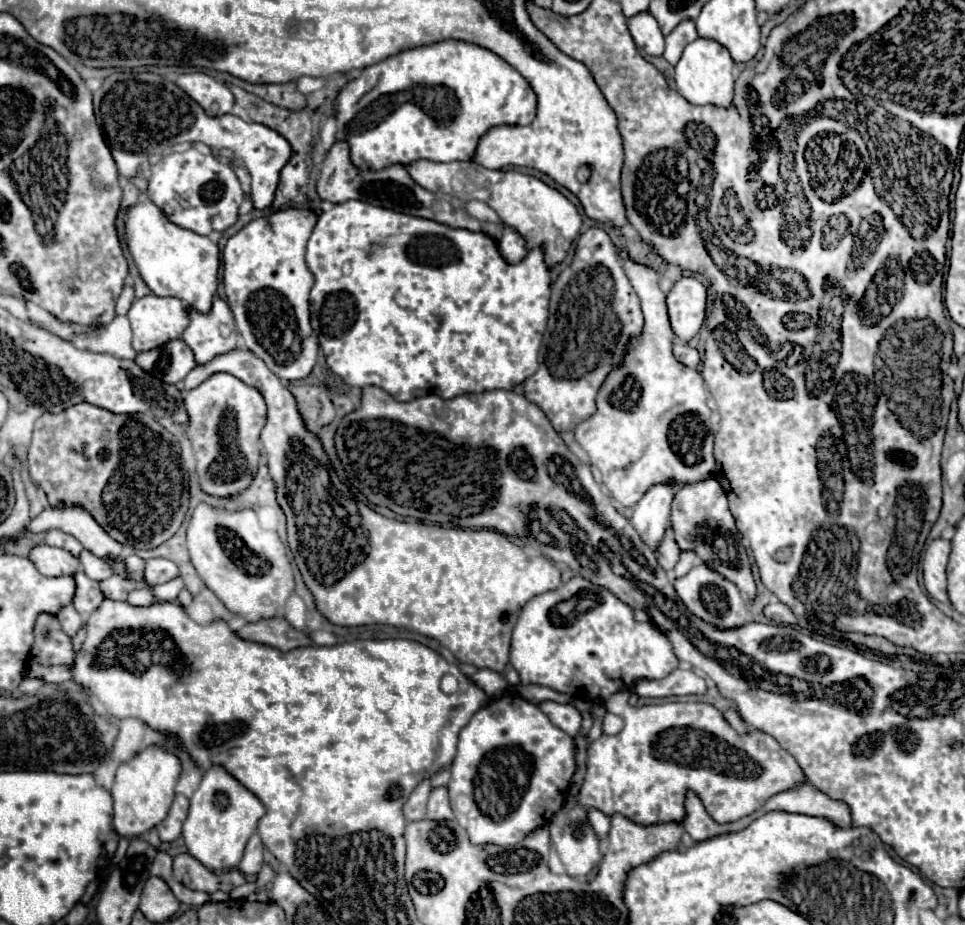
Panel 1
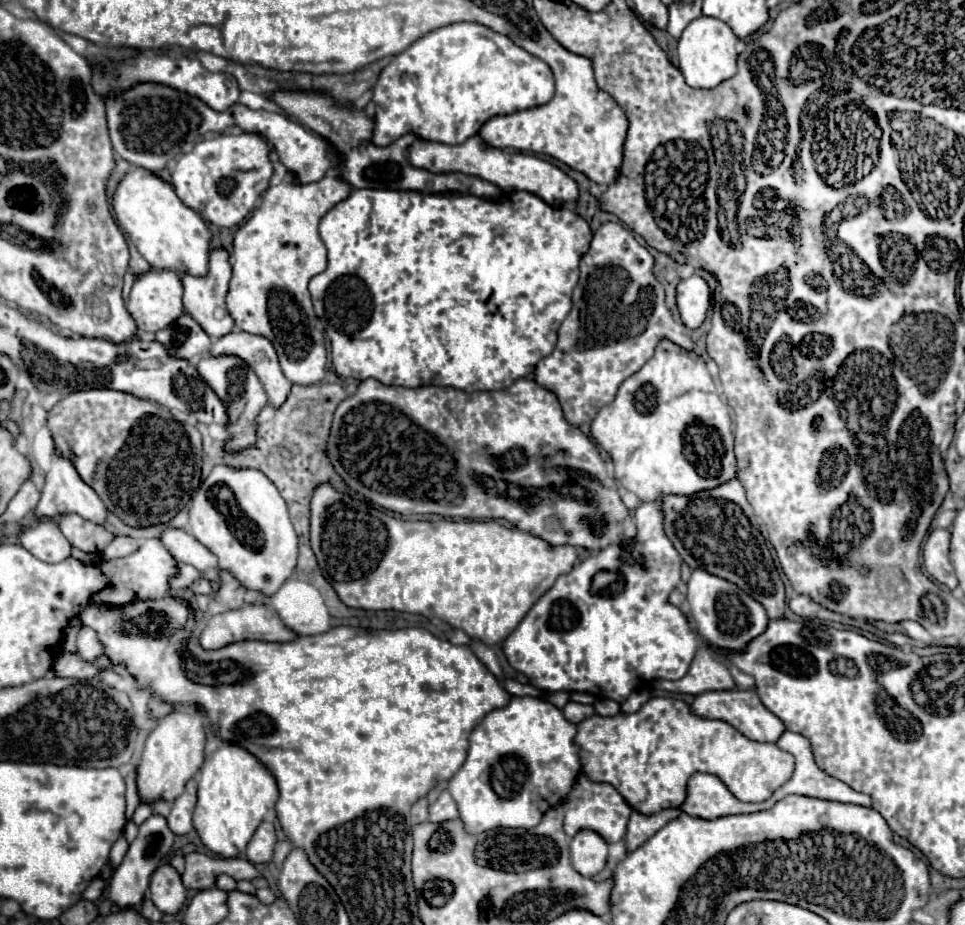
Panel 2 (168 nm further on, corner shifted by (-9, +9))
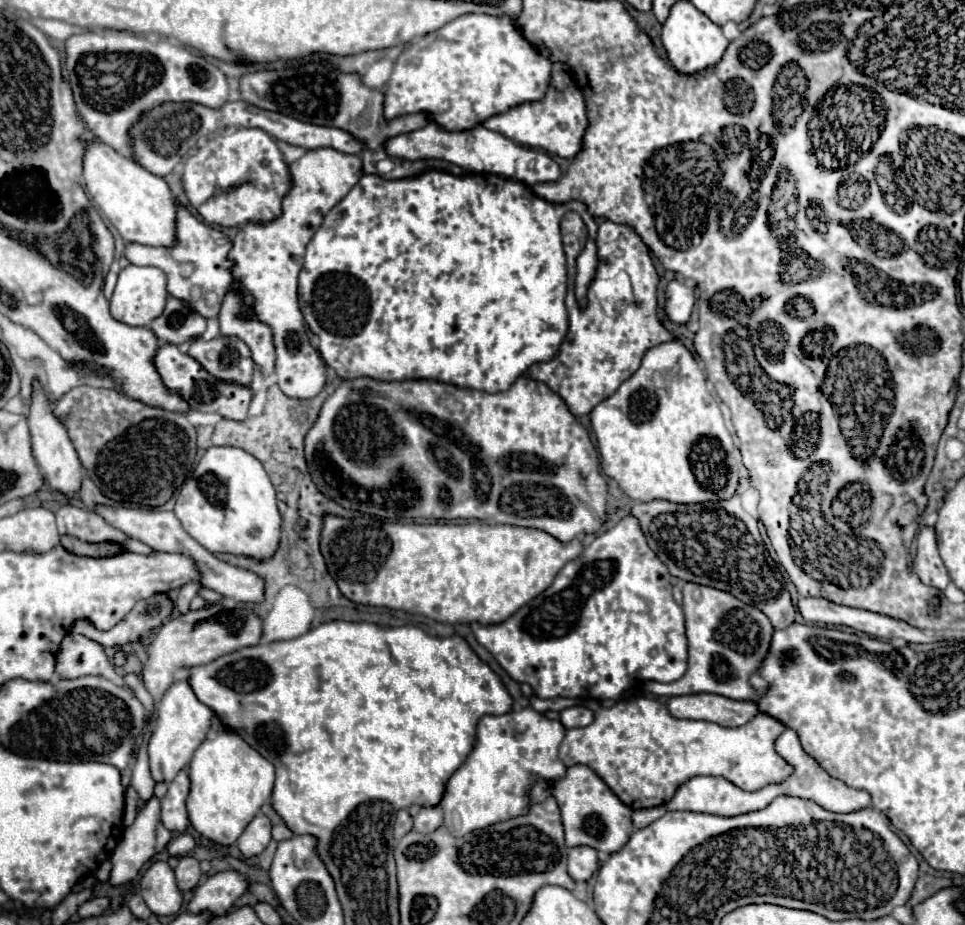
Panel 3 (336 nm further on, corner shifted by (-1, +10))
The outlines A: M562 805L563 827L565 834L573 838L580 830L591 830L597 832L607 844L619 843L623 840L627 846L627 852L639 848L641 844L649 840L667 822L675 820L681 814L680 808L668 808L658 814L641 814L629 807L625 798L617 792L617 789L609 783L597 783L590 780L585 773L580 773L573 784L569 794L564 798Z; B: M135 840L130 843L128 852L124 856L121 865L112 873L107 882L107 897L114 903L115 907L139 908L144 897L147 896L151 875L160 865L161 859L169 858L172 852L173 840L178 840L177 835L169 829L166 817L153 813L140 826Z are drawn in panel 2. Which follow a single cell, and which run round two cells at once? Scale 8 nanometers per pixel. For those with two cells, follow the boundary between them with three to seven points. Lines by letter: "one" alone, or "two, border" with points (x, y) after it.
A: two, border (634, 811), (628, 817), (624, 839)
B: one

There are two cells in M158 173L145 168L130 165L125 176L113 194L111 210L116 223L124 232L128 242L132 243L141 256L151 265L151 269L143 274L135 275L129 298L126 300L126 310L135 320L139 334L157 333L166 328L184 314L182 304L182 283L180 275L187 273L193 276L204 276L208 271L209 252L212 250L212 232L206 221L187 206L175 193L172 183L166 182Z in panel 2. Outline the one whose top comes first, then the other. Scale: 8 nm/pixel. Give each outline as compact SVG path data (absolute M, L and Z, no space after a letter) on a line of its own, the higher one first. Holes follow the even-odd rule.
M130 165L125 176L113 194L111 210L116 223L124 232L128 242L132 243L141 256L151 265L151 269L168 269L177 275L187 273L193 276L204 276L208 271L209 252L212 250L212 232L206 221L187 206L175 193L172 183L166 182L158 173L150 172L145 168Z
M149 269L148 272L135 275L129 298L126 300L126 310L135 320L139 334L157 333L166 328L184 314L182 304L182 283L180 275L168 269Z

